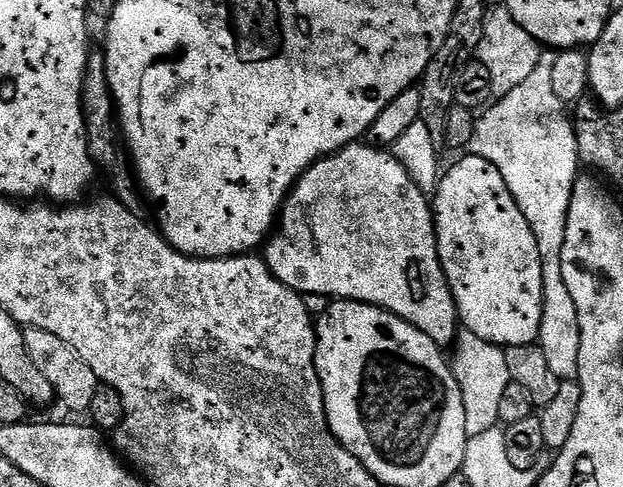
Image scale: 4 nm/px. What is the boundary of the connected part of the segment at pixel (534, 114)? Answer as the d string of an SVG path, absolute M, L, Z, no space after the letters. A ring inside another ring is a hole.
M543 50L542 60L538 62L536 71L532 71L532 75L528 75L528 79L524 79L520 87L497 98L475 120L469 152L473 156L488 159L488 163L492 163L496 171L504 175L504 183L508 183L508 191L512 191L516 207L524 211L524 219L528 219L528 227L532 227L532 235L536 235L536 247L540 247L540 263L544 271L544 307L536 344L544 351L544 359L548 359L554 374L562 381L572 381L577 378L580 367L580 315L576 315L576 303L572 303L572 295L564 283L560 251L564 247L564 231L568 207L574 194L574 182L580 176L580 162L571 114L566 114L569 113L567 106L556 99L556 91L552 91L552 68L558 58L557 50Z

